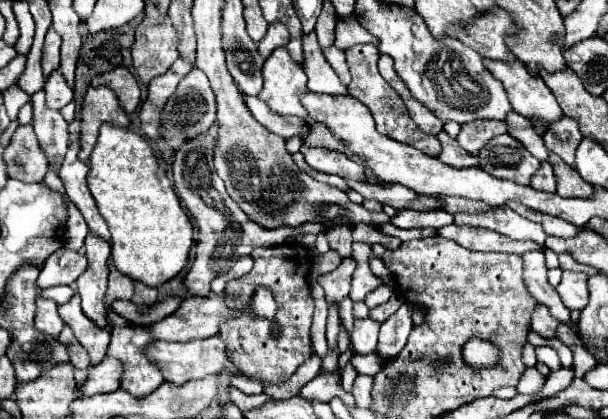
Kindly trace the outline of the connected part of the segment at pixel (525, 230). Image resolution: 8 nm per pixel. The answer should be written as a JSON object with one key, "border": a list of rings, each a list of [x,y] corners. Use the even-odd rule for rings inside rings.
{"border":[[[500,206],[490,212],[490,216],[456,216],[456,226],[474,226],[474,228],[488,228],[502,236],[508,236],[512,240],[534,240],[536,244],[544,244],[546,234],[540,224],[534,224],[516,212],[510,212],[510,208]]]}

